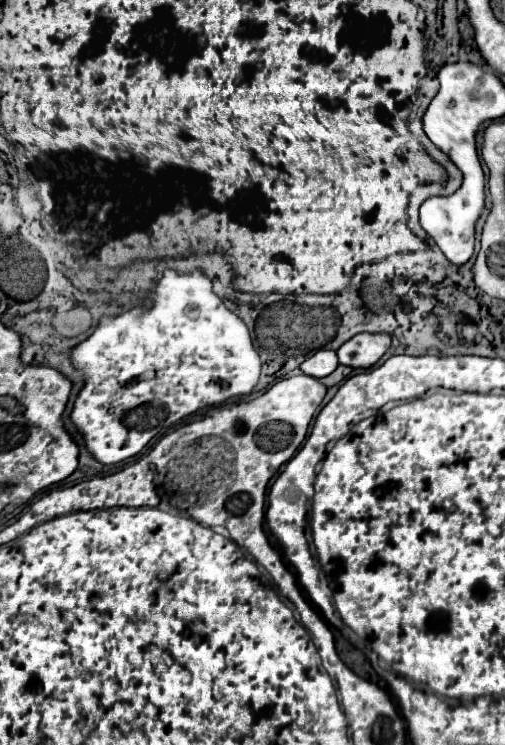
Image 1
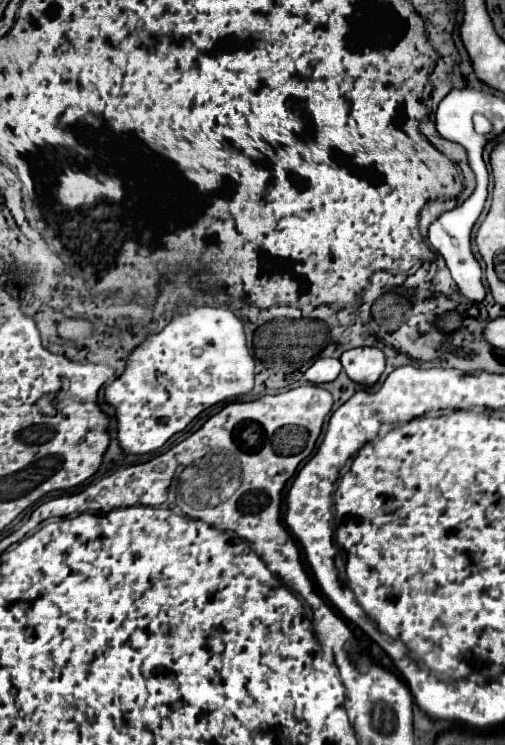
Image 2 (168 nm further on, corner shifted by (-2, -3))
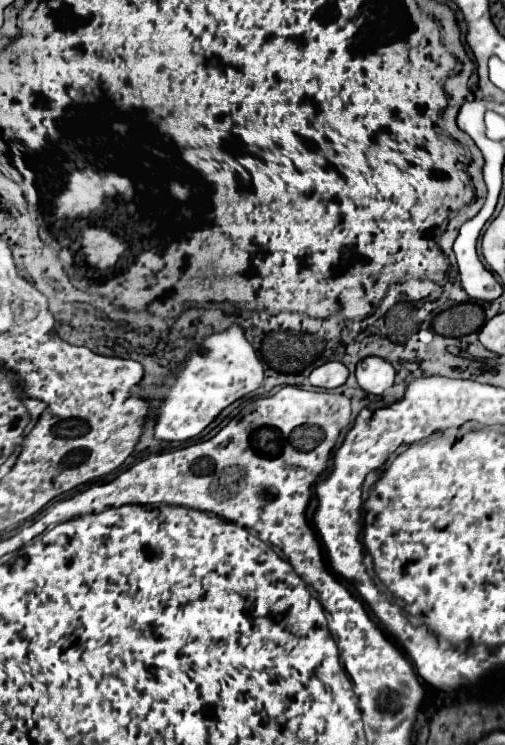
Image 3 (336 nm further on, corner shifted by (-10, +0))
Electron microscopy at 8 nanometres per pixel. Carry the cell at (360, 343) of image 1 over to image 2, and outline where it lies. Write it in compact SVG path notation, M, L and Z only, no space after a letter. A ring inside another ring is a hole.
M360 347L342 353L342 367L348 377L360 385L376 385L380 375L384 373L384 353L376 347Z

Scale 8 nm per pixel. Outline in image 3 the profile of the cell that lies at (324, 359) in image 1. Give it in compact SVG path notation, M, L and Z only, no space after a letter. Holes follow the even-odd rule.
M326 362L312 370L310 384L332 390L332 388L342 386L346 382L346 378L348 378L348 368L342 362Z

